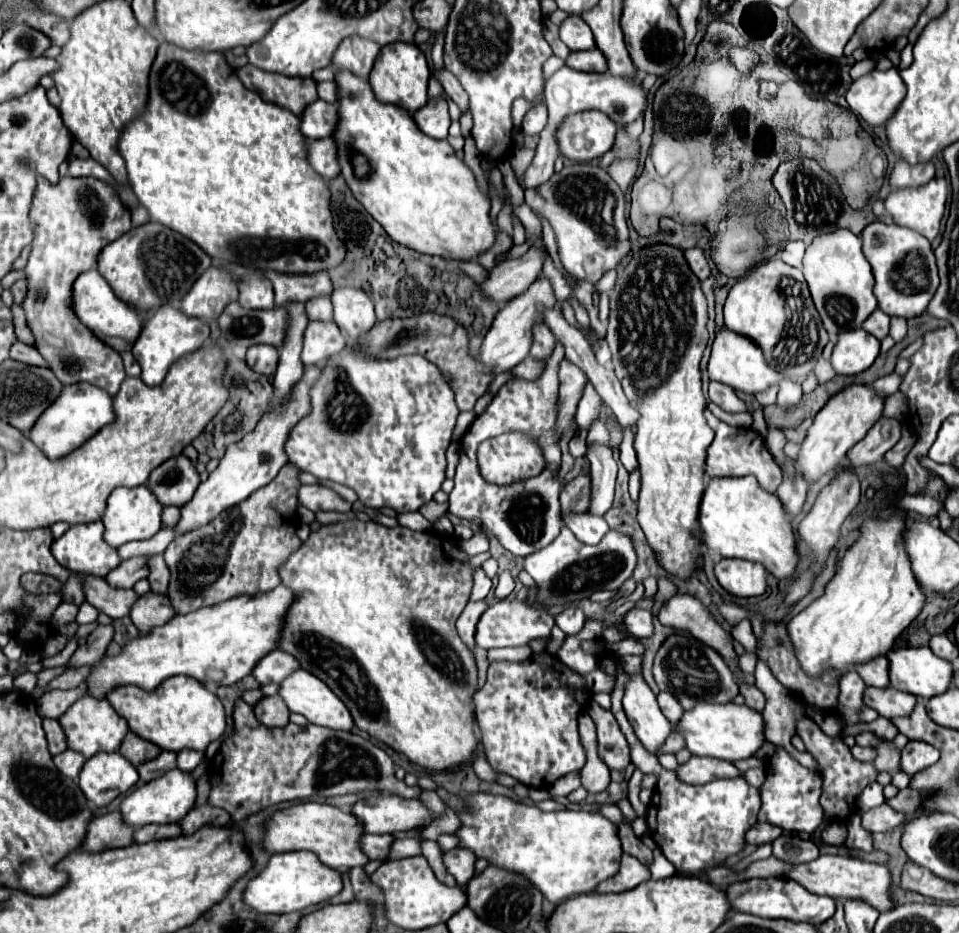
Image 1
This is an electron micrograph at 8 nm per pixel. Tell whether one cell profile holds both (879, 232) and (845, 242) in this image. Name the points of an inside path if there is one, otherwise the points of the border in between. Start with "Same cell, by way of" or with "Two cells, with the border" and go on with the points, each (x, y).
Two cells, with the border (860, 236), (864, 257), (872, 266), (872, 275), (874, 275), (875, 281), (873, 292), (877, 299), (877, 308)

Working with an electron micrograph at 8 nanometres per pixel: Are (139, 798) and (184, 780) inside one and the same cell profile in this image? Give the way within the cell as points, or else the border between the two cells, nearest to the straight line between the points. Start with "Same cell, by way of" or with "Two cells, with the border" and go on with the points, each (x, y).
Same cell, by way of (173, 796)

